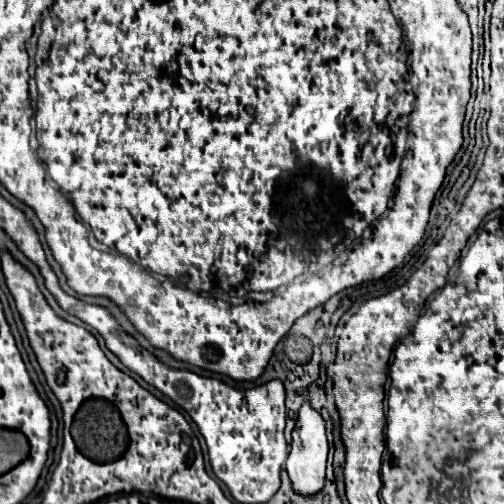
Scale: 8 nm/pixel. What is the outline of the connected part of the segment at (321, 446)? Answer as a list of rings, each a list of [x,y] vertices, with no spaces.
[[[306,403],[298,413],[296,427],[292,431],[292,449],[286,461],[286,471],[292,481],[292,489],[302,497],[312,497],[322,491],[326,483],[326,455],[328,455],[328,439],[324,429],[324,419]]]

